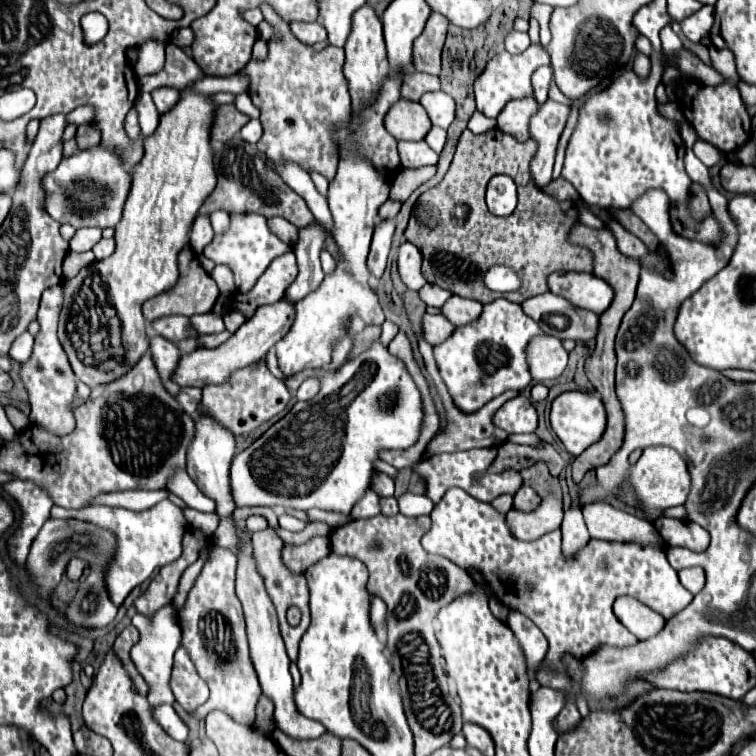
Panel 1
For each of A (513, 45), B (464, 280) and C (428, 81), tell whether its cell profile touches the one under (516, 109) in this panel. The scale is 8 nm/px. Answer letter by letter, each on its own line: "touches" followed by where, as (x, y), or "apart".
A: apart
B: touches (512, 135)
C: apart

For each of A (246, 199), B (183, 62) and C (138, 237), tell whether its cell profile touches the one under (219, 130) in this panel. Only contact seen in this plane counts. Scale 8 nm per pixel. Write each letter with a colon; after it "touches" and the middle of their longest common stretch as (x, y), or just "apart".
A: touches (229, 139)
B: apart
C: touches (211, 124)

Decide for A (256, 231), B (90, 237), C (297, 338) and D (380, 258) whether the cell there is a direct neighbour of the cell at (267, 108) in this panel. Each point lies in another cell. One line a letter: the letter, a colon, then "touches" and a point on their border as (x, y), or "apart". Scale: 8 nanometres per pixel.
A: apart
B: apart
C: touches (337, 166)
D: apart

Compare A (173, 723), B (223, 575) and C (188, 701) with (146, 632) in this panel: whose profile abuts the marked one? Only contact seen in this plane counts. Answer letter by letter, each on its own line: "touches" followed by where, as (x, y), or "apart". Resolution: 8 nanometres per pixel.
A: touches (162, 705)
B: touches (181, 628)
C: touches (170, 675)

